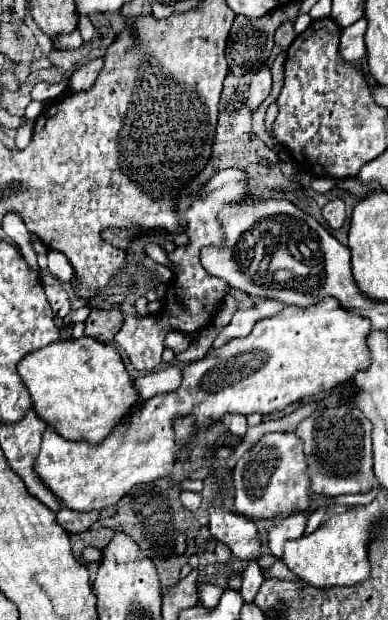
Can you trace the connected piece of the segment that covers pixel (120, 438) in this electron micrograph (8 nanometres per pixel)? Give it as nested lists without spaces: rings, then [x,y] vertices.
[[[332,298],[322,300],[312,308],[286,306],[280,314],[256,322],[254,330],[248,336],[234,338],[222,348],[210,348],[202,360],[190,362],[184,368],[182,384],[176,390],[156,394],[150,400],[136,404],[132,412],[120,424],[116,424],[116,428],[112,428],[112,434],[108,434],[106,440],[98,444],[90,444],[84,440],[72,442],[58,436],[48,426],[42,438],[42,448],[34,464],[34,470],[42,478],[42,482],[48,488],[52,488],[52,492],[60,498],[60,502],[66,508],[82,510],[82,512],[110,508],[120,498],[124,498],[130,492],[130,488],[134,488],[136,484],[148,484],[152,480],[170,476],[176,458],[186,448],[186,444],[178,442],[174,434],[174,422],[178,418],[192,416],[194,432],[198,432],[218,424],[226,414],[232,412],[244,416],[252,412],[272,414],[274,410],[284,410],[286,406],[300,402],[304,398],[324,394],[334,386],[350,380],[356,374],[356,370],[368,366],[368,346],[366,346],[368,332],[370,332],[368,320],[352,312],[344,312],[344,308],[340,308],[340,304],[336,304],[336,300]]]

